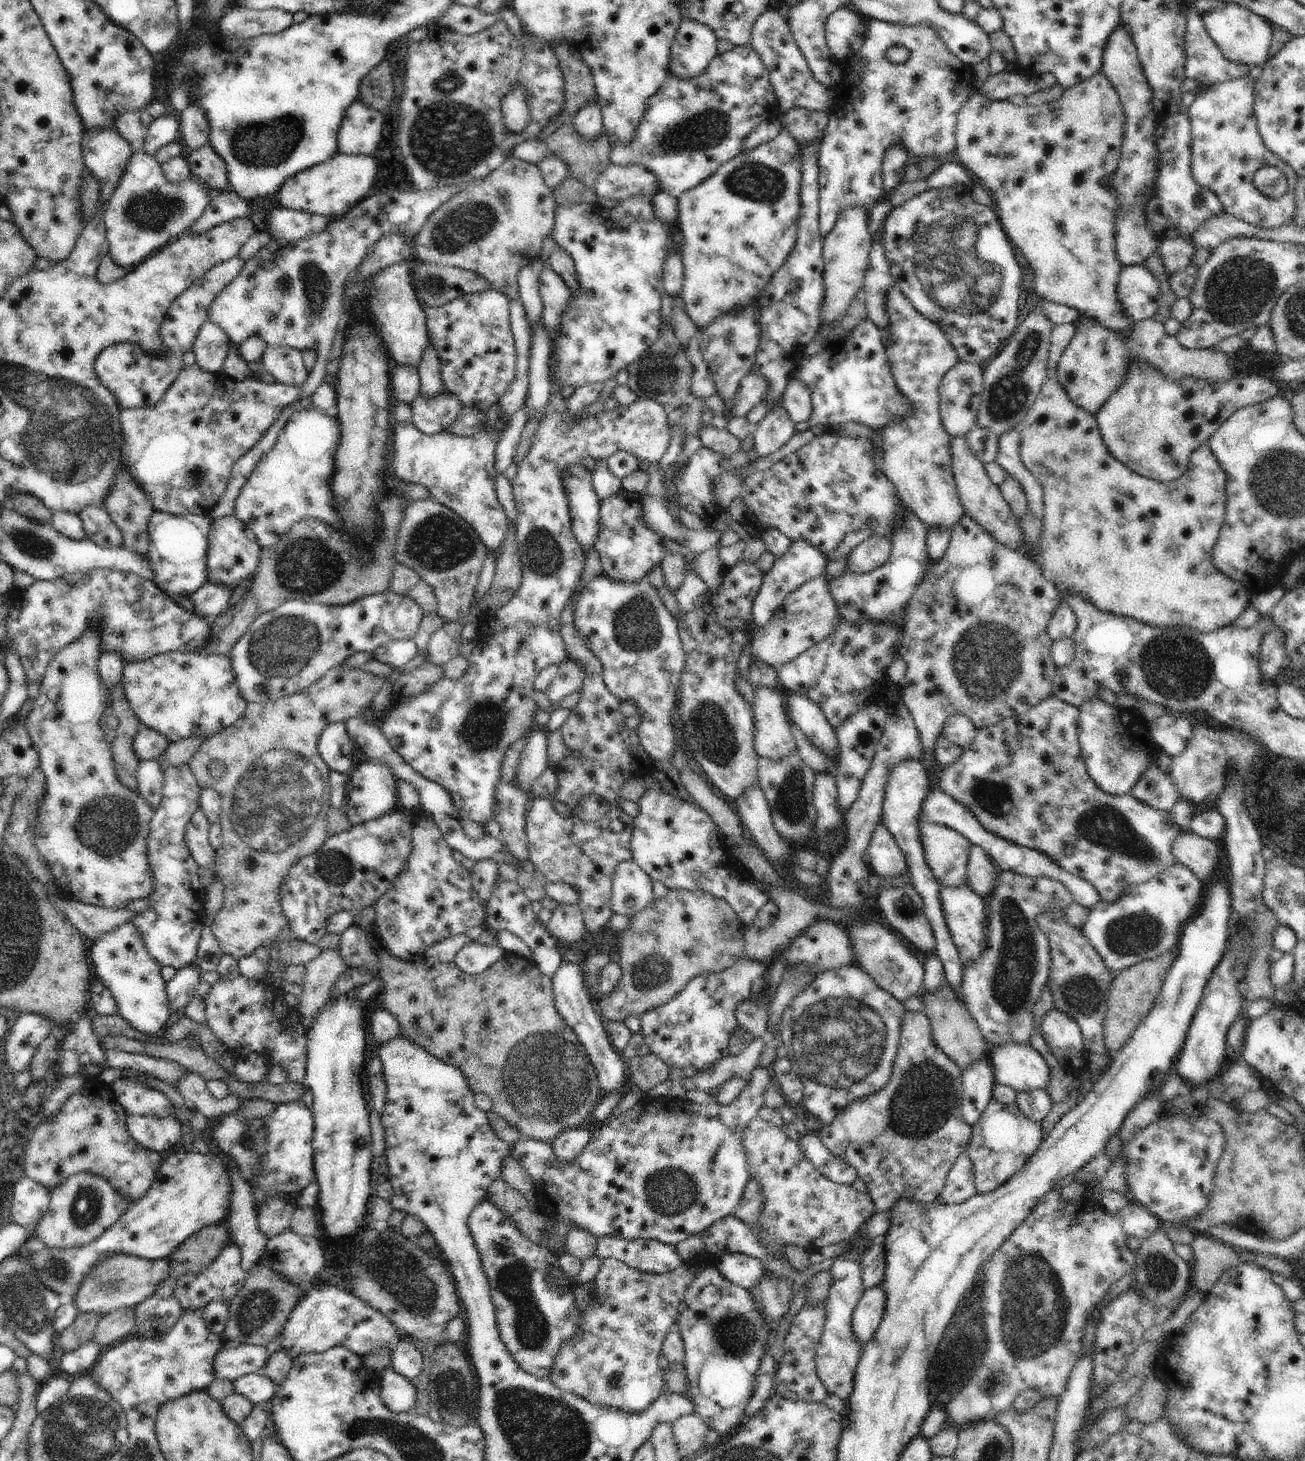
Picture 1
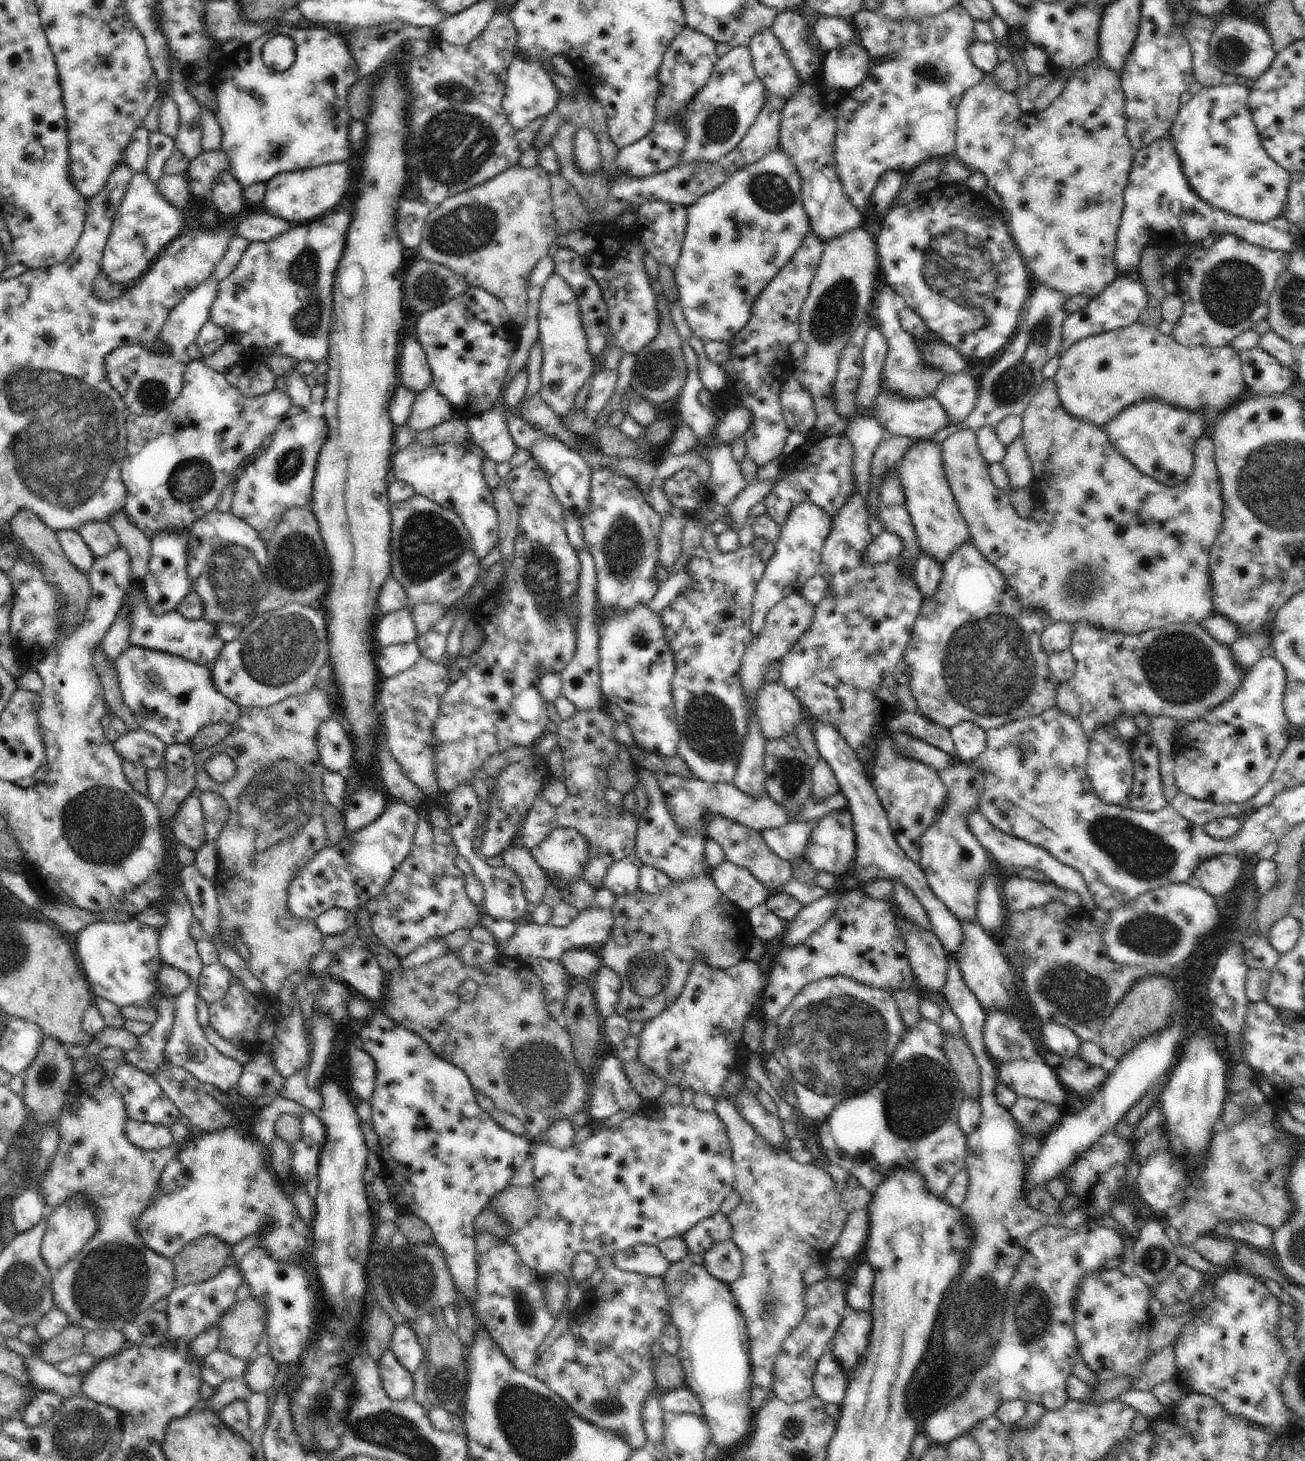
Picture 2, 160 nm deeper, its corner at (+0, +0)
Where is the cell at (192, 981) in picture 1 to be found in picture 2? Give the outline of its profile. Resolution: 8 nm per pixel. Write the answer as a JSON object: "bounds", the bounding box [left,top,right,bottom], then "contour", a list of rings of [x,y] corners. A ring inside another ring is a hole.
{"bounds":[121,997,176,1075],"contour":[[[163,997],[160,1000],[155,1007],[160,1015],[157,1021],[148,1032],[137,1038],[135,1049],[121,1053],[126,1063],[149,1075],[154,1075],[159,1068],[169,1063],[164,1049],[173,1027],[176,999]]]}

